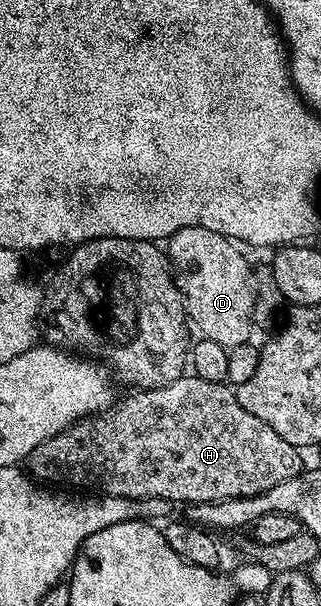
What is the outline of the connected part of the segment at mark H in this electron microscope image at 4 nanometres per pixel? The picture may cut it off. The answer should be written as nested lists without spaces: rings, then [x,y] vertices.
[[[183,374],[170,384],[165,384],[163,388],[134,390],[129,394],[131,396],[126,396],[123,400],[121,397],[109,408],[105,408],[103,412],[95,412],[93,416],[86,416],[82,420],[77,420],[75,424],[67,426],[64,432],[40,442],[40,446],[36,446],[36,450],[32,450],[24,461],[29,475],[35,481],[51,480],[54,484],[66,484],[71,480],[74,484],[83,484],[86,488],[94,488],[90,490],[101,490],[108,496],[123,496],[133,500],[143,500],[144,498],[164,498],[171,502],[182,500],[181,503],[187,505],[196,502],[216,502],[224,498],[248,498],[256,494],[264,494],[268,490],[272,490],[272,486],[280,486],[280,482],[288,482],[288,478],[296,478],[304,470],[303,453],[299,449],[293,448],[288,442],[284,442],[284,438],[280,438],[280,434],[276,434],[276,430],[272,430],[272,426],[267,426],[264,422],[260,422],[260,418],[248,414],[248,410],[244,410],[244,406],[240,406],[237,391],[229,383],[217,384],[193,374]]]

